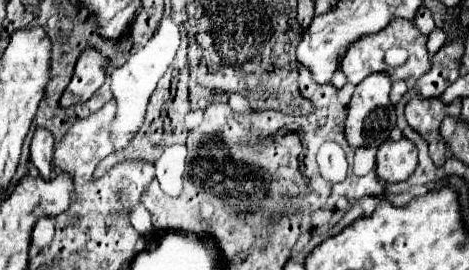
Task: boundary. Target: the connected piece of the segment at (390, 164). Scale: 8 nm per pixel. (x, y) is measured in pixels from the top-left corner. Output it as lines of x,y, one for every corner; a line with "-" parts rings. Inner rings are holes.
408,138
386,140
376,154
376,174
386,182
402,182
418,166
418,148

